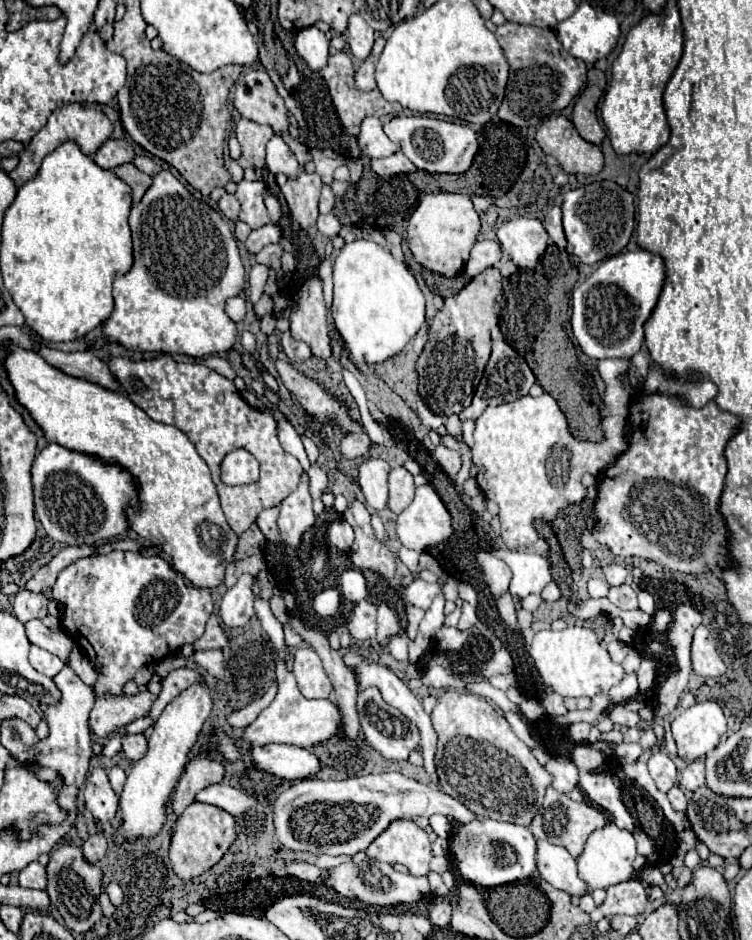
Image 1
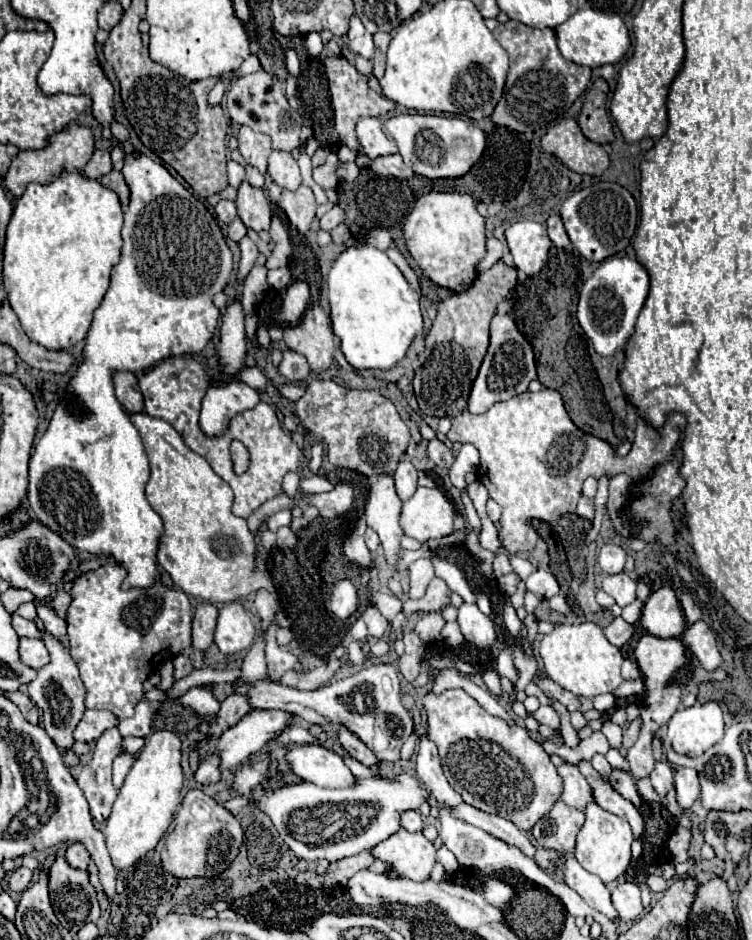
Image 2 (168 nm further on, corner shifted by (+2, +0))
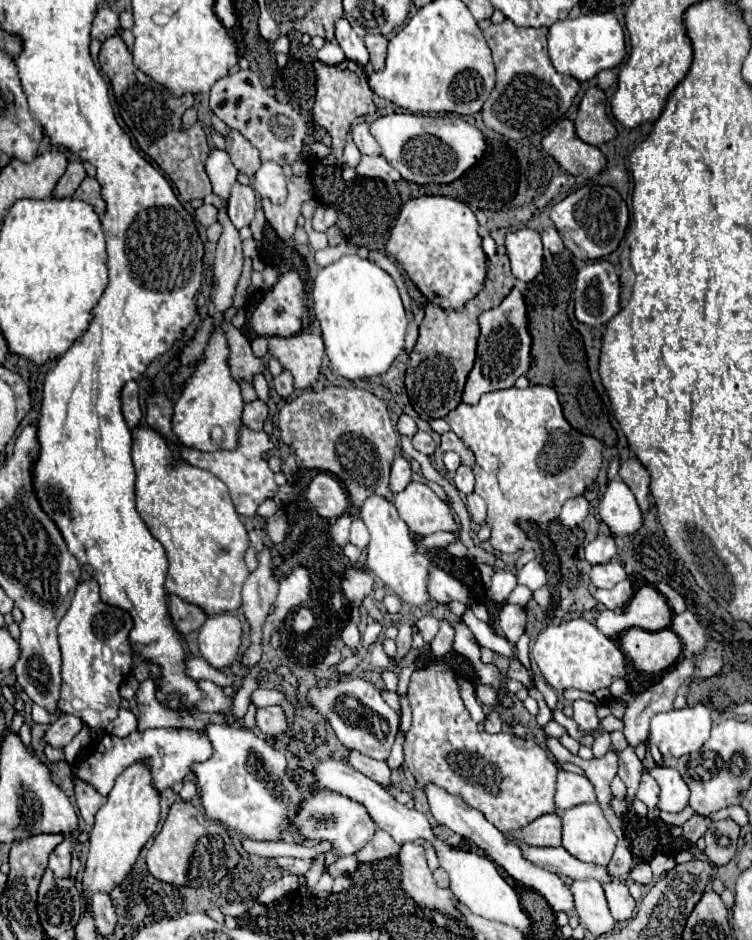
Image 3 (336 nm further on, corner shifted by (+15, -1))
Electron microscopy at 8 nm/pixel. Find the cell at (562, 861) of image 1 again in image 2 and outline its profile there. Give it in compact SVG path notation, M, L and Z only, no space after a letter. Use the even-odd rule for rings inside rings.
M565 854L567 862L561 866L561 872L565 876L565 882L569 888L573 888L591 908L605 914L609 920L617 918L617 910L611 904L611 892L607 886L597 878L595 874L587 872L573 854Z

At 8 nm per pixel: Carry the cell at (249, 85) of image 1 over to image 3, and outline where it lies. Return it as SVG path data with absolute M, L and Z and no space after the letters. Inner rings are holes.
M246 69L234 75L226 75L214 83L210 89L210 109L218 115L230 129L240 131L258 151L262 161L276 161L278 165L292 165L306 139L306 123L300 113L290 105L278 103L260 83L260 77Z

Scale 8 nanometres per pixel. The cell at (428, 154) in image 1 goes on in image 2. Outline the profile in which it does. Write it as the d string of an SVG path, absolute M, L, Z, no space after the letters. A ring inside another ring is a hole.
M405 114L383 122L383 132L393 140L403 156L403 162L425 178L461 178L483 156L485 132L469 120L435 116L435 114Z

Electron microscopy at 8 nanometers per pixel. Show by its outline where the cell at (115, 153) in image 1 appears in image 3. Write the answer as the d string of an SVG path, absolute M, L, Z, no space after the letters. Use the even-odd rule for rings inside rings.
M72 161L66 169L66 173L60 177L56 189L54 189L54 195L56 197L72 197L74 191L80 187L80 183L84 181L86 177L86 169L82 165L82 161Z

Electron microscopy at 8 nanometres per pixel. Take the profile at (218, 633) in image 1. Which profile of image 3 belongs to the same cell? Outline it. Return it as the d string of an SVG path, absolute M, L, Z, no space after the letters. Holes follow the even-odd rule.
M170 595L170 615L172 615L172 621L174 621L176 629L182 635L198 631L208 617L200 607L196 607L188 601L182 601L176 595Z

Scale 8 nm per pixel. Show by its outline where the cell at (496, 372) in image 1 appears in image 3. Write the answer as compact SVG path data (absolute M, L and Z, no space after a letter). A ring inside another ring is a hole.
M512 289L510 295L490 311L484 311L480 315L480 339L478 339L478 351L476 351L476 363L468 375L462 403L476 405L478 399L484 393L510 389L514 387L514 381L522 375L526 375L530 367L530 335L526 327L526 305L520 289Z

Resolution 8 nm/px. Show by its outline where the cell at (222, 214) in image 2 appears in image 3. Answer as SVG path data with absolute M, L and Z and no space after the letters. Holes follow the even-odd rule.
M202 205L200 209L196 209L196 217L204 227L210 227L218 219L218 209L214 205Z

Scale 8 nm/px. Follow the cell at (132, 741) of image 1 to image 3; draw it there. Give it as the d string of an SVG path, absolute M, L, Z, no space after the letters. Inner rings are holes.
M120 709L118 717L106 727L106 733L114 735L114 737L128 737L130 733L136 731L136 725L138 725L138 721L136 721L134 713L128 709Z

